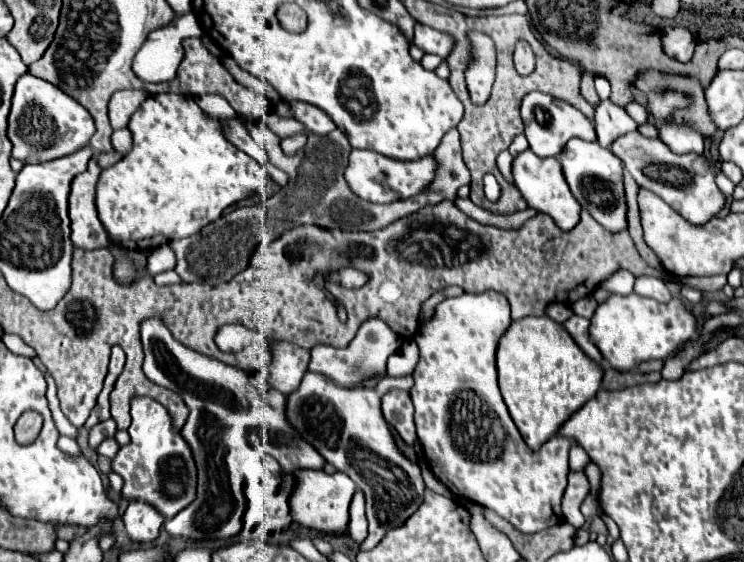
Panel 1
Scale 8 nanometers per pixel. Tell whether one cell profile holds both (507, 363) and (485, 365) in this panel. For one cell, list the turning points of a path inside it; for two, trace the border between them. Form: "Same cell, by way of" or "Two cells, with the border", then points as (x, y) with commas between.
Two cells, with the border (513, 321), (498, 342), (496, 366), (498, 382), (504, 402), (524, 441)

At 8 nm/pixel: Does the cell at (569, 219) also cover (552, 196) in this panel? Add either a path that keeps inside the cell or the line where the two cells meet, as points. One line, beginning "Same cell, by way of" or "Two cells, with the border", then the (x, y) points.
Same cell, by way of (557, 210)

